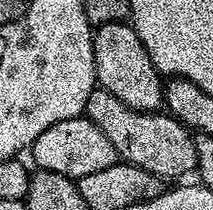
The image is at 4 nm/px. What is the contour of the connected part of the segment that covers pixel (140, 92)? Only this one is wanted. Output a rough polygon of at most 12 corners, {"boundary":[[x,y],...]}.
{"boundary":[[134,26],[94,27],[95,81],[134,110],[164,109],[164,79]]}

